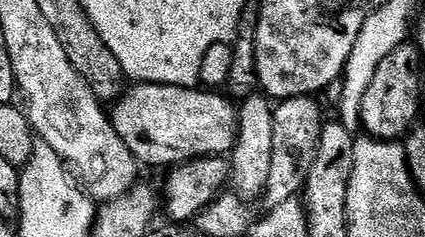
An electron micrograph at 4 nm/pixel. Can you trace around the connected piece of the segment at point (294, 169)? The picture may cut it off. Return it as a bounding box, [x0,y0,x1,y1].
[264,97,324,210]

